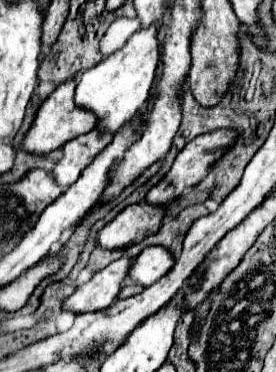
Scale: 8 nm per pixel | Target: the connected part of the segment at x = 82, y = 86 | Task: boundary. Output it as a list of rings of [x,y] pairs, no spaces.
[[[154,24],[148,28],[140,28],[120,50],[82,74],[76,86],[76,104],[80,108],[92,110],[98,116],[98,128],[118,132],[144,108],[148,90],[154,84],[156,68],[160,64],[160,42],[156,34],[158,30]]]

